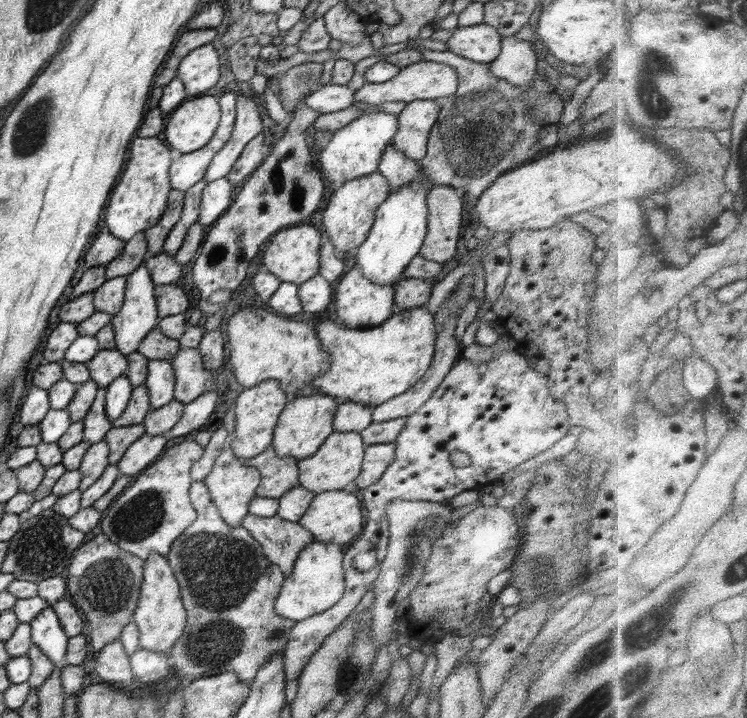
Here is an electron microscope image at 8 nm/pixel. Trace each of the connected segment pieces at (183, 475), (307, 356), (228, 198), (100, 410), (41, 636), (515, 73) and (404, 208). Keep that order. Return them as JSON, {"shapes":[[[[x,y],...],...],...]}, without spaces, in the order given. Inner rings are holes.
{"shapes":[[[[185,440],[168,448],[162,458],[140,473],[136,482],[124,490],[102,512],[100,530],[123,551],[142,560],[146,560],[152,553],[166,556],[170,552],[170,544],[196,520],[197,510],[192,506],[189,495],[189,488],[193,483],[191,466],[203,455],[203,450],[204,448],[195,440]]],[[[262,308],[238,310],[226,324],[222,324],[227,346],[230,350],[232,379],[242,388],[252,388],[265,380],[277,380],[289,398],[296,398],[298,391],[306,384],[327,371],[329,354],[323,350],[317,332],[298,320],[282,318]]],[[[222,177],[206,184],[202,191],[197,221],[204,226],[214,224],[214,221],[218,220],[218,217],[222,216],[222,213],[232,205],[236,191],[237,188],[232,185],[228,177]]],[[[99,387],[90,411],[81,420],[83,422],[83,440],[96,444],[102,442],[106,433],[113,427],[105,412],[105,387]]],[[[52,605],[46,606],[42,613],[38,614],[31,627],[32,643],[42,651],[56,666],[63,664],[69,637],[58,621],[58,615],[54,613]]],[[[514,35],[503,37],[501,51],[490,63],[490,72],[499,79],[521,89],[527,89],[538,69],[538,54],[531,41],[517,39]]],[[[414,180],[401,189],[394,189],[375,212],[375,219],[366,240],[358,247],[356,266],[376,284],[390,284],[404,280],[404,269],[419,254],[427,233],[428,208],[426,196],[429,186]]]]}

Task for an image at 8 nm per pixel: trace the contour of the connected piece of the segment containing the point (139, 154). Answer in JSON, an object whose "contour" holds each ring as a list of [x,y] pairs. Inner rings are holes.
{"contour":[[[138,137],[130,142],[130,158],[119,176],[119,182],[108,196],[108,207],[104,210],[104,226],[108,227],[112,236],[127,241],[137,232],[158,224],[168,203],[168,195],[173,190],[169,175],[171,152],[172,149],[157,137]]]}

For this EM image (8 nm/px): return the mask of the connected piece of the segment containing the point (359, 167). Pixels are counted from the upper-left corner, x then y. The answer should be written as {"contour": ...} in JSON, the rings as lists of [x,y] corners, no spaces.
{"contour":[[[384,111],[366,113],[334,132],[326,148],[315,151],[317,167],[330,185],[337,186],[378,171],[384,150],[398,132],[398,117]]]}

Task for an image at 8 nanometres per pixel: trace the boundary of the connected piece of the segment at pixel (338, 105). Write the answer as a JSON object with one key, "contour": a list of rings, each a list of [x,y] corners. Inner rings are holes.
{"contour":[[[328,83],[312,91],[304,102],[319,114],[330,114],[354,104],[354,93],[355,91],[348,85]]]}

